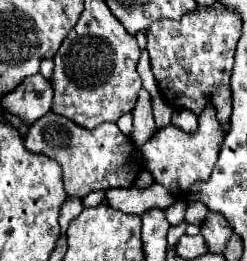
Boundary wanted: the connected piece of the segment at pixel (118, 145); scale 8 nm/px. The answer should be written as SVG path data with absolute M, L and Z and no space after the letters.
M48 112L30 126L26 136L26 146L32 152L42 152L54 158L62 166L64 188L68 196L74 196L74 198L84 198L92 190L106 190L110 186L128 188L132 186L136 174L142 168L140 152L130 142L130 138L120 132L120 128L114 122L100 124L94 130L84 130L84 126L78 126L76 122L64 116Z

